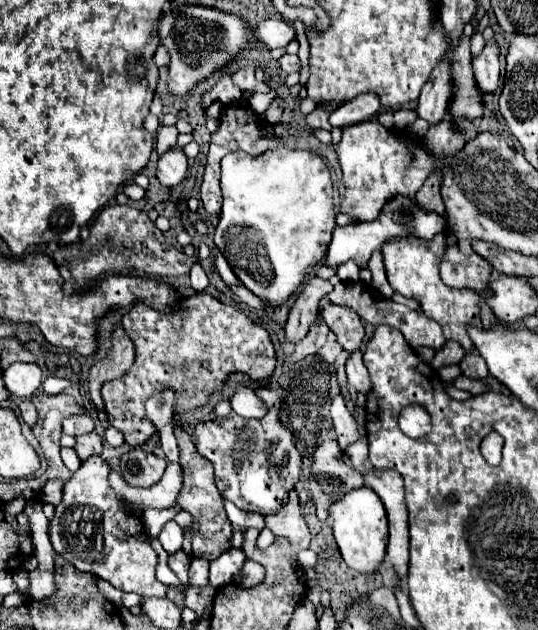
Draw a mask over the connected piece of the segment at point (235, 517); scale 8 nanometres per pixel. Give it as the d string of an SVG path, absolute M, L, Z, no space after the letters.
M225 500L225 512L227 512L227 518L229 522L233 524L233 528L237 530L247 530L247 528L257 528L257 530L263 530L265 524L263 524L263 516L261 514L255 514L255 512L245 512L241 508L237 508L233 502Z

